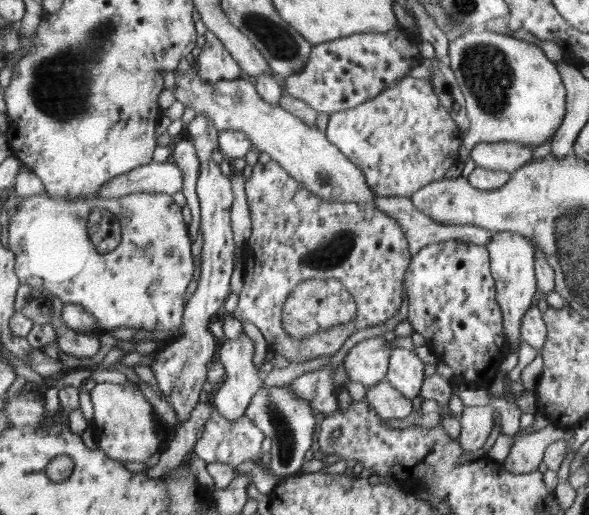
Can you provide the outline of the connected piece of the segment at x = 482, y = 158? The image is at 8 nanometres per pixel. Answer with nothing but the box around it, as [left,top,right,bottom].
[470,142,533,174]

